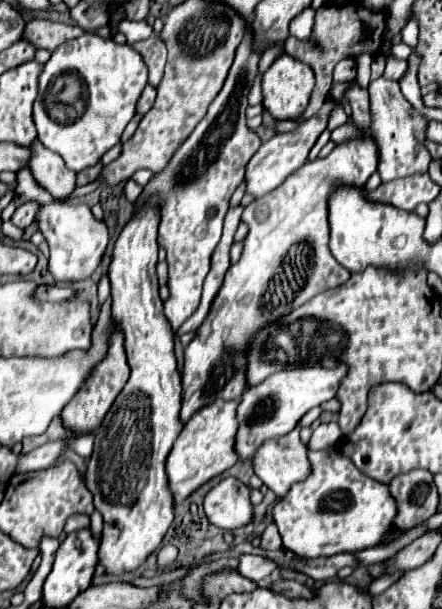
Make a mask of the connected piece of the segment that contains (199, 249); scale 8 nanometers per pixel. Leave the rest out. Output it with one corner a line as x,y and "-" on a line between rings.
245,33
237,47
235,61
225,79
223,89
209,105
207,115
199,121
187,141
175,151
163,171
155,173
135,201
135,211
141,209
151,197
159,199
159,245
167,251
169,263
169,299
165,301
165,317
177,331
201,301
203,281
209,273
213,249
217,247
223,231
223,219
229,211
229,199
237,185
243,181
245,165
261,147
259,135
247,127
245,109
247,95
255,83
261,57
251,53
251,33

